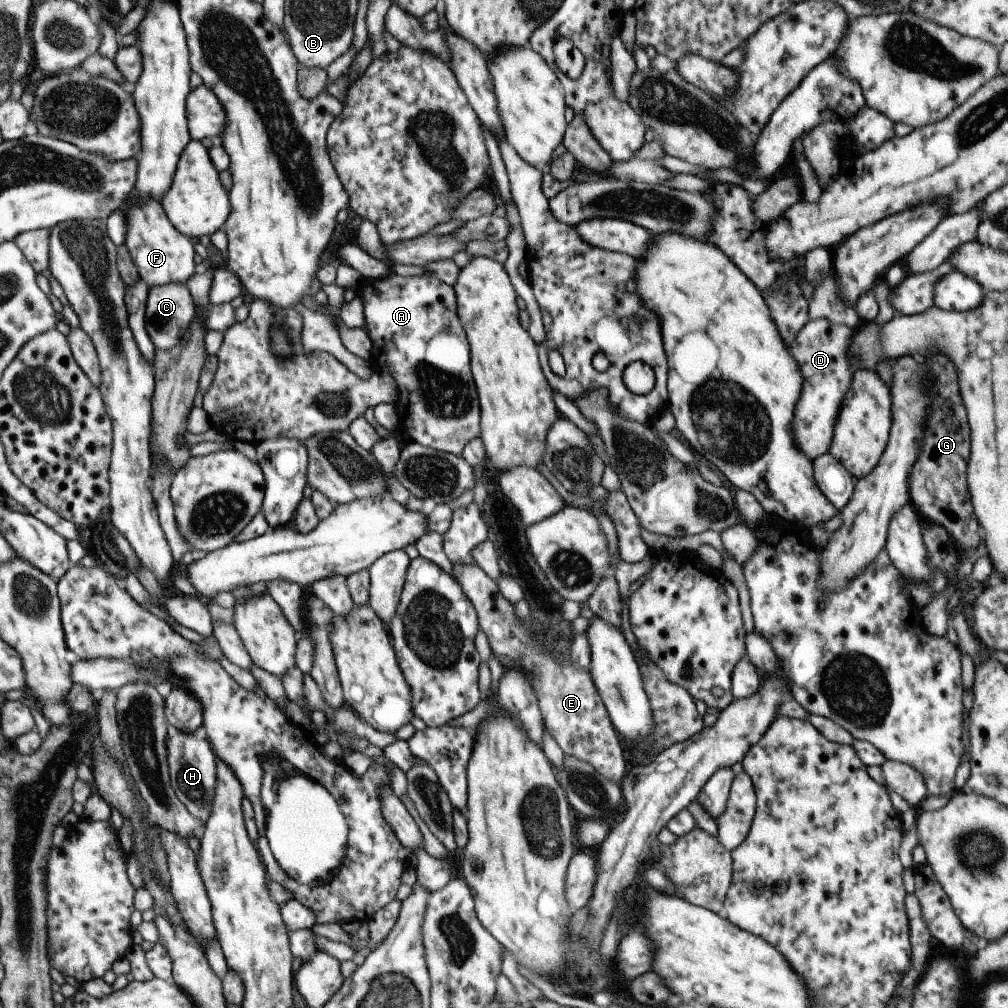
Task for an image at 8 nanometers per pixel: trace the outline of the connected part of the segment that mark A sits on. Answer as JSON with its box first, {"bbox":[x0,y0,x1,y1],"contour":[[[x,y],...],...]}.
{"bbox":[356,272,480,456],"contour":[[[390,272],[382,278],[362,278],[356,295],[362,304],[363,330],[372,343],[369,360],[375,372],[386,372],[395,381],[398,398],[394,406],[404,438],[459,456],[467,442],[480,436],[480,406],[470,373],[466,334],[455,312],[453,287],[429,275],[404,277]]]}

